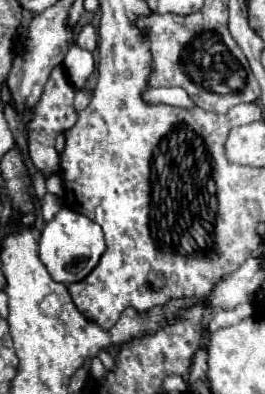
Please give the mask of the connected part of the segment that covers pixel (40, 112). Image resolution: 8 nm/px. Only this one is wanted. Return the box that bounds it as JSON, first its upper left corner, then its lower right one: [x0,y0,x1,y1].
[27,65,77,177]

